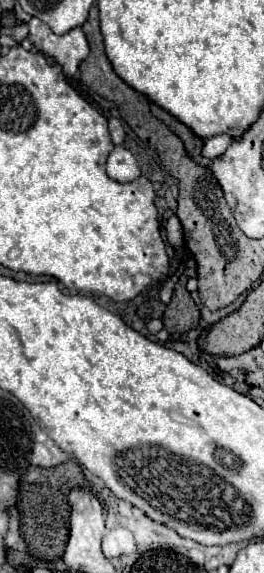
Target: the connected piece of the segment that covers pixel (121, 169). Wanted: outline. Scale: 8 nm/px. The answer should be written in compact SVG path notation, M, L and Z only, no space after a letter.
M115 147L107 159L107 175L113 181L129 183L129 181L135 181L141 175L141 171L129 149Z

